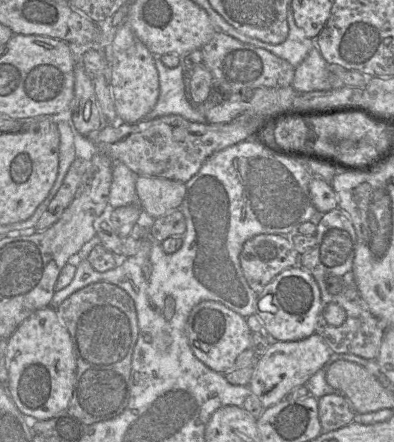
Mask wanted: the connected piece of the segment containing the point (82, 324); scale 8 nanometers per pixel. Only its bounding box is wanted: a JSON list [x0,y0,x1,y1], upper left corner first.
[56,281,138,426]

